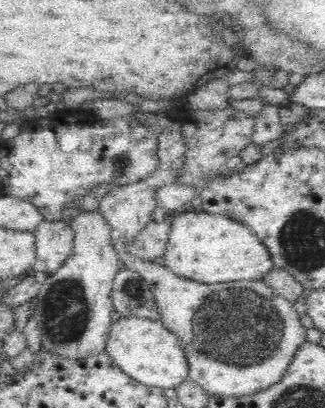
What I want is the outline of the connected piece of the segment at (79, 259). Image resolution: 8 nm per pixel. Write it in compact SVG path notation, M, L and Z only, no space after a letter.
M100 210L78 215L71 226L75 231L72 255L42 286L35 298L34 320L38 324L42 347L46 353L68 361L80 361L107 353L110 328L114 323L115 306L112 300L115 279L120 271L118 254L112 247L112 231Z

